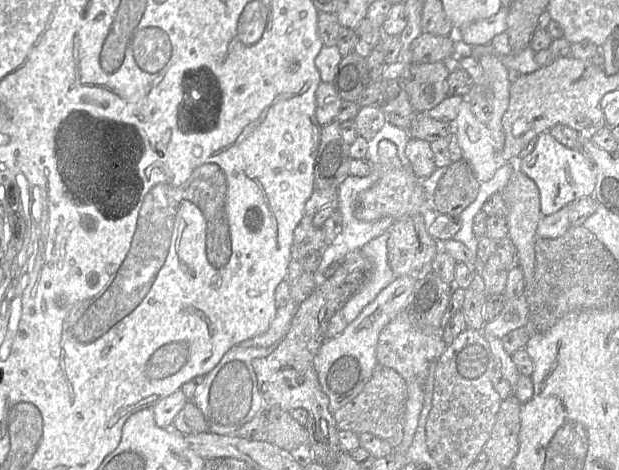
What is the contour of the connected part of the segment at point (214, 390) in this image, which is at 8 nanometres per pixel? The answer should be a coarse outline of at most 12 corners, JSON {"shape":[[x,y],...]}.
{"shape":[[233,346],[192,400],[208,432],[234,435],[266,408],[252,366]]}

